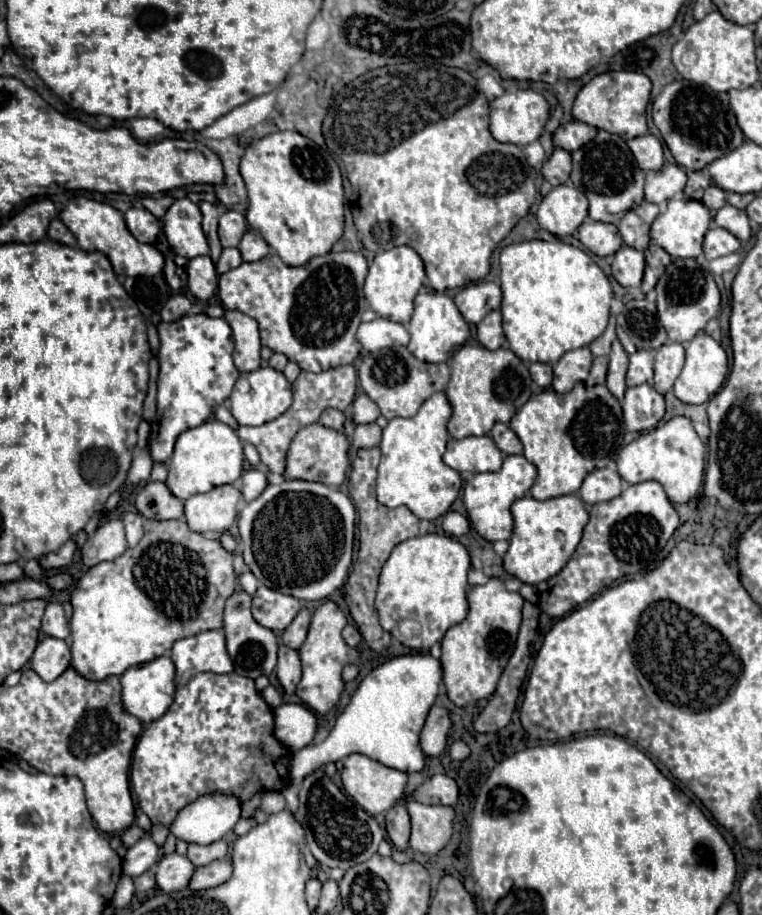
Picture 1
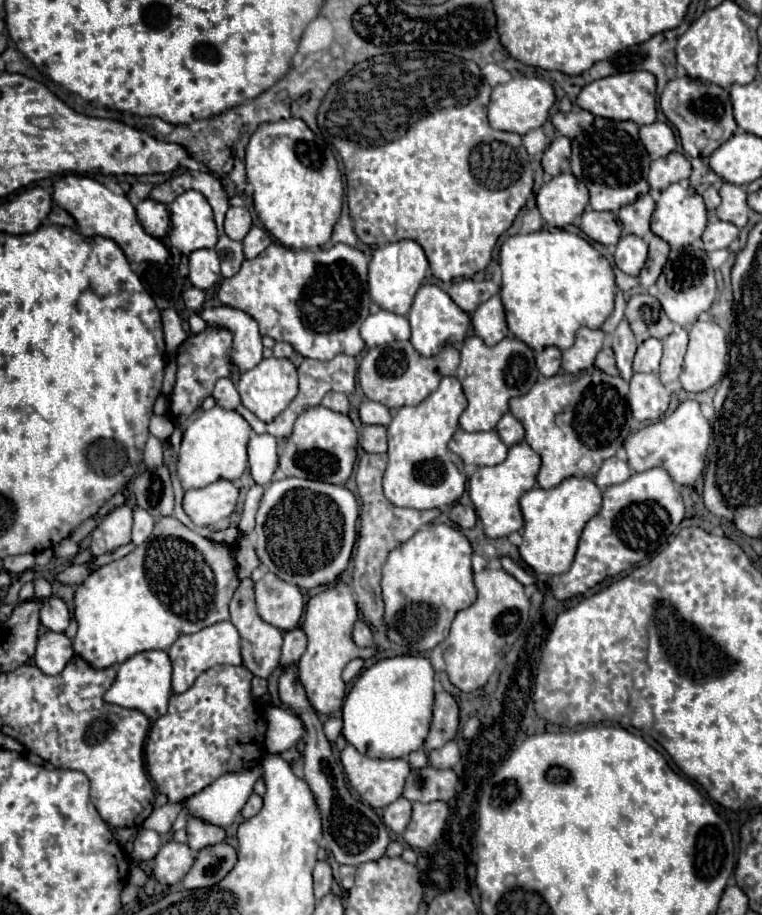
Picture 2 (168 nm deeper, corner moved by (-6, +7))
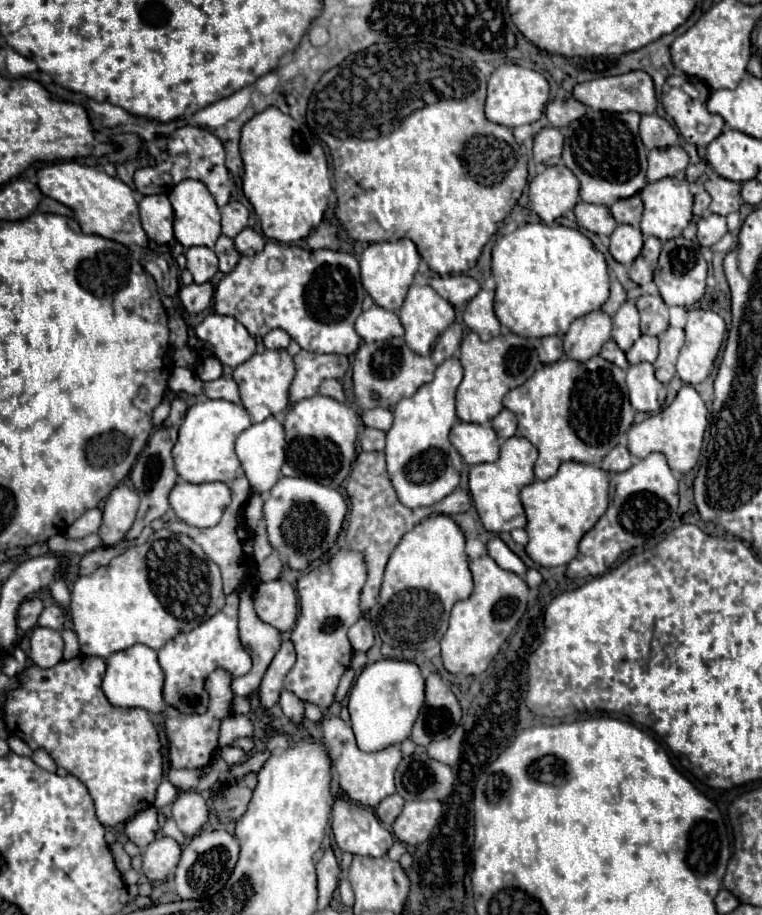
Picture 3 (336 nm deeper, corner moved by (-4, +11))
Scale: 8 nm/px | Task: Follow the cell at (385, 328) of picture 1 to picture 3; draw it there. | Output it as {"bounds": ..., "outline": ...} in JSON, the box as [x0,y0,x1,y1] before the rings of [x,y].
{"bounds":[356,306,404,342],"outline":[[[372,306],[364,310],[356,320],[356,332],[362,336],[364,342],[388,340],[394,336],[404,336],[404,326],[398,314],[384,310],[380,306]]]}

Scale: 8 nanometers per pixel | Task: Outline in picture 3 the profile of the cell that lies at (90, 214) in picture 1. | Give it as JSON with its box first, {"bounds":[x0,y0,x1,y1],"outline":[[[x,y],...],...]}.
{"bounds":[36,162,148,248],"outline":[[[56,162],[42,166],[36,176],[42,194],[72,208],[80,228],[86,234],[98,234],[102,238],[116,240],[124,246],[130,244],[138,244],[142,248],[148,246],[148,236],[144,234],[138,218],[138,204],[132,198],[132,190],[122,180],[108,176],[98,168],[84,166],[78,162]]]}

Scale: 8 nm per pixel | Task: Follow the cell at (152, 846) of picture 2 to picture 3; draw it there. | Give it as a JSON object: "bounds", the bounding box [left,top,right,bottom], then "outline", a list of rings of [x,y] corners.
{"bounds":[126,808,160,848],"outline":[[[148,808],[146,812],[138,812],[138,816],[134,816],[134,820],[126,822],[128,838],[140,848],[146,848],[156,838],[158,828],[160,826],[158,826],[156,808]]]}

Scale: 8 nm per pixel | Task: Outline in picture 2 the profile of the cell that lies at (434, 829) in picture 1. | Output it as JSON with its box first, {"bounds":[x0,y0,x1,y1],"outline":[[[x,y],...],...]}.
{"bounds":[402,802,448,848],"outline":[[[446,802],[412,804],[412,820],[402,834],[404,842],[412,848],[432,846],[440,838],[446,818],[448,818]]]}

